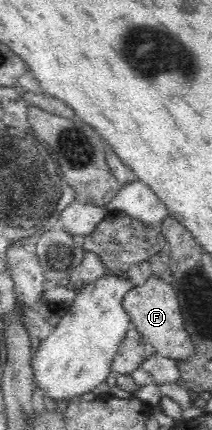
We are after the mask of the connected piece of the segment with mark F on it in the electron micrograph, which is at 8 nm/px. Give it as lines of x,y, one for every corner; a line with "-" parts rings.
152,275
144,284
134,286
129,293
126,293
123,308
130,317
130,322
136,325
142,341
145,344
150,343
158,355
178,360
186,359
194,353
194,343
184,326
176,291
165,280

